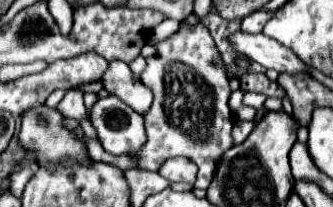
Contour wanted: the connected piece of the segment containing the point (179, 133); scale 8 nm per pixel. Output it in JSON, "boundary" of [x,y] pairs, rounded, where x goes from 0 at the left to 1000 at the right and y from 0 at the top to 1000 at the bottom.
{"boundary":[[[544,101],[532,159],[459,217],[471,256],[441,275],[441,324],[423,362],[429,411],[459,440],[459,507],[435,546],[441,700],[405,739],[417,758],[417,807],[471,826],[508,758],[550,749],[598,807],[592,903],[622,913],[652,778],[700,710],[700,565],[682,507],[694,430],[670,275],[604,101],[592,121]]]}

